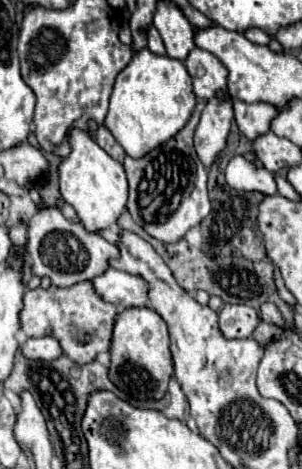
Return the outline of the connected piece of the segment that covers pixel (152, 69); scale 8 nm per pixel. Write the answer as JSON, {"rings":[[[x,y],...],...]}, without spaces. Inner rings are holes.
{"rings":[[[148,47],[134,51],[130,63],[118,73],[104,127],[122,145],[126,155],[138,159],[174,137],[190,119],[196,107],[192,79],[182,61],[156,55]]]}

